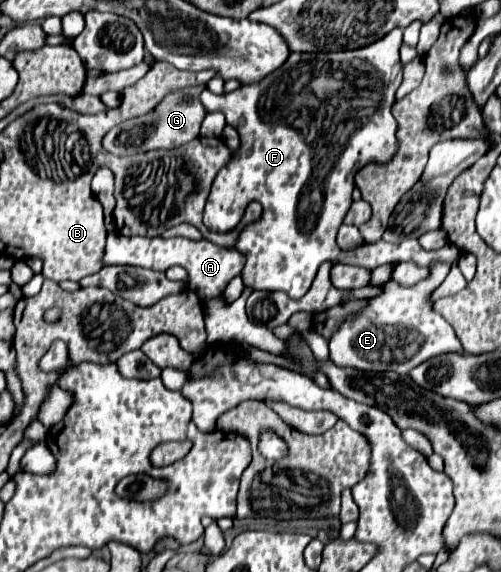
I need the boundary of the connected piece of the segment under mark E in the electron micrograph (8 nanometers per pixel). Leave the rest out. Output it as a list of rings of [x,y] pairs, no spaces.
[[[446,263],[430,265],[432,277],[412,285],[402,287],[394,281],[384,283],[384,293],[370,299],[370,305],[360,313],[348,317],[342,327],[328,341],[330,361],[338,367],[354,367],[360,371],[394,371],[400,375],[410,373],[420,363],[444,355],[444,353],[464,353],[464,347],[454,331],[454,327],[434,313],[428,295],[444,281],[450,271]]]

